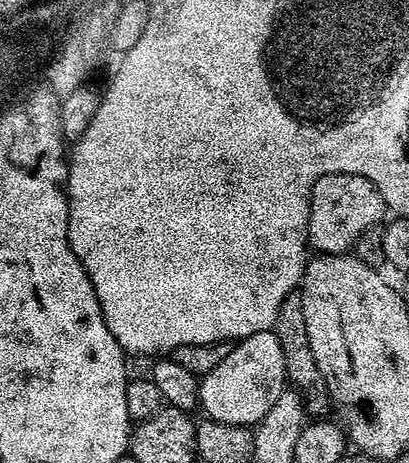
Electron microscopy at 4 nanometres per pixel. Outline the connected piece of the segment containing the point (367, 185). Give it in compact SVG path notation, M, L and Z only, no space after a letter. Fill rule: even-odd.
M346 172L327 174L315 182L313 193L309 196L308 243L312 247L314 244L316 251L321 254L348 253L368 228L376 228L386 219L385 215L385 200L366 176Z

